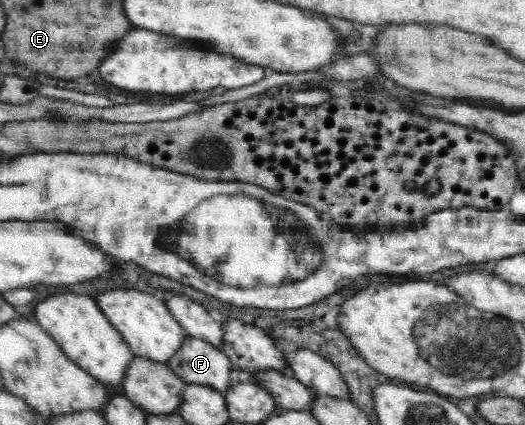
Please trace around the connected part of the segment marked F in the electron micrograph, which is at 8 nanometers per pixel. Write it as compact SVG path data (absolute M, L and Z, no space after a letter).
M186 336L183 339L181 349L175 353L174 357L169 359L168 366L186 385L207 386L207 388L213 388L221 394L244 380L243 372L234 367L233 362L225 352L217 349L213 344L196 337Z

